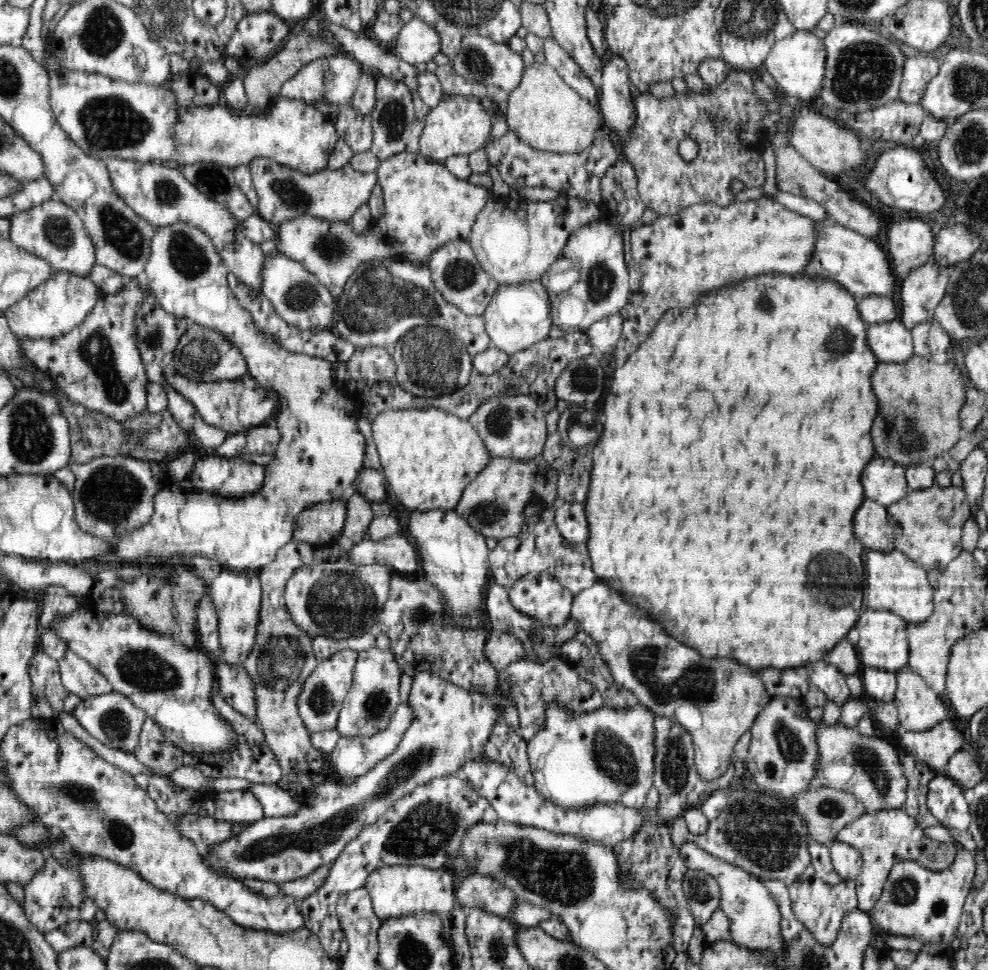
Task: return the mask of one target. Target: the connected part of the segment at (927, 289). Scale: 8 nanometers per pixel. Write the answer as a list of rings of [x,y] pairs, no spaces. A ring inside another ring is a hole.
[[[930,260],[924,266],[918,267],[915,271],[904,277],[904,286],[900,288],[900,320],[902,324],[911,331],[916,324],[924,324],[928,320],[933,321],[933,312],[937,304],[945,295],[949,281],[950,268],[938,267]]]

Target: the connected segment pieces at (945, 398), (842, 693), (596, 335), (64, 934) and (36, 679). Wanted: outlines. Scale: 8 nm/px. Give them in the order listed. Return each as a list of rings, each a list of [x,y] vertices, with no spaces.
[[[912,354],[908,360],[896,363],[878,363],[872,371],[871,387],[877,398],[877,413],[872,424],[874,453],[882,459],[895,461],[907,468],[910,465],[933,463],[943,453],[956,451],[962,426],[959,412],[965,401],[964,378],[954,362],[937,364],[934,359]]]
[[[818,660],[815,663],[808,663],[806,669],[810,676],[809,684],[814,683],[820,692],[823,692],[832,702],[836,702],[838,707],[842,708],[851,698],[845,675],[835,666],[827,664],[824,660]]]
[[[619,313],[612,314],[591,324],[586,330],[592,350],[610,353],[618,344],[623,329],[623,318]]]
[[[74,920],[62,924],[54,931],[44,933],[45,940],[58,954],[74,947],[92,947],[97,938],[96,926],[90,921]]]
[[[38,643],[34,656],[28,664],[28,675],[32,681],[32,700],[45,698],[56,713],[72,714],[82,700],[70,694],[61,682],[58,660],[44,652]]]

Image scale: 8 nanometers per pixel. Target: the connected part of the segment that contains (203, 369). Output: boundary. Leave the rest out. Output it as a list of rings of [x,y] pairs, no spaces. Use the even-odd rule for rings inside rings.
[[[196,323],[186,329],[180,337],[172,363],[179,374],[192,382],[233,381],[248,374],[245,358],[224,335]]]

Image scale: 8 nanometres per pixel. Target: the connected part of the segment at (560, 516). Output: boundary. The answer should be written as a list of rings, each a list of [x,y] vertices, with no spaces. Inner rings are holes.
[[[565,503],[556,510],[555,523],[560,534],[570,543],[586,543],[589,528],[585,512],[585,504]]]

